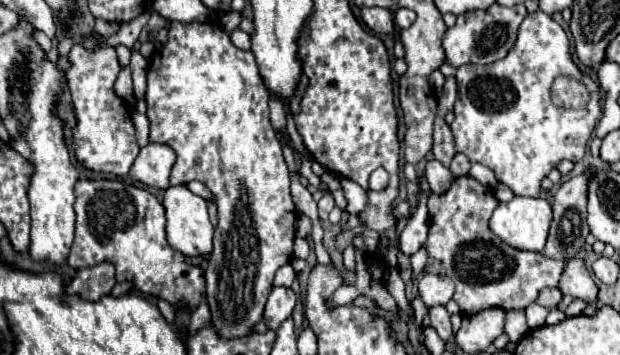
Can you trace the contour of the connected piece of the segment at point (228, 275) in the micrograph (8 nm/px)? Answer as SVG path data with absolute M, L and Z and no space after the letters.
M173 21L165 47L153 55L149 65L145 101L151 123L149 141L169 145L177 155L171 169L171 185L183 185L197 179L203 181L217 199L219 223L215 227L211 259L205 269L211 325L219 337L247 337L263 319L275 271L291 261L297 217L289 193L289 171L269 121L267 89L259 75L255 57L251 51L237 49L217 23Z

